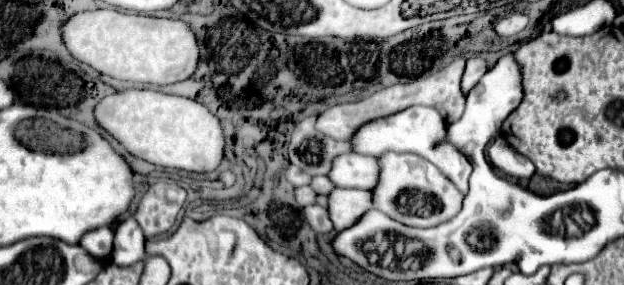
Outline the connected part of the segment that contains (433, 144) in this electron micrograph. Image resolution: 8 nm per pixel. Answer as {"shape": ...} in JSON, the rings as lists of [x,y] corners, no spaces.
{"shape":[[[411,106],[403,112],[397,112],[389,118],[379,118],[373,120],[365,126],[361,126],[353,138],[353,152],[359,154],[371,154],[371,156],[381,156],[385,152],[413,152],[429,162],[433,162],[463,194],[467,192],[467,180],[471,176],[471,162],[463,152],[459,152],[453,144],[447,142],[447,124],[441,118],[441,114],[435,108],[429,106]]]}

